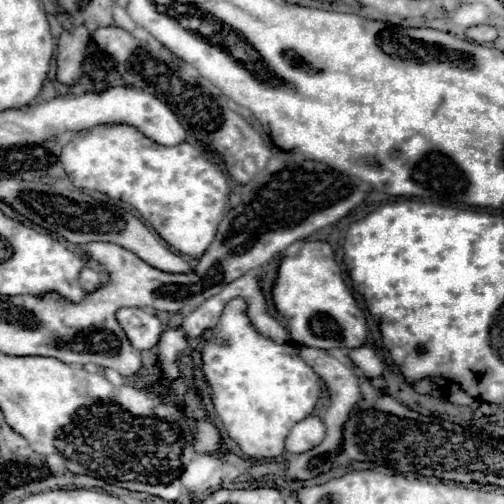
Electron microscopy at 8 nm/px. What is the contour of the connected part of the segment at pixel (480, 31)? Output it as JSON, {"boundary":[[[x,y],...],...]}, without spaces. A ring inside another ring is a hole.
{"boundary":[[[474,26],[468,28],[468,40],[478,42],[478,44],[488,44],[498,38],[498,30],[494,26]]]}

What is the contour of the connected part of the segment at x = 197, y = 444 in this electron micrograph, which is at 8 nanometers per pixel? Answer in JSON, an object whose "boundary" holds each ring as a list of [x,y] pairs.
{"boundary":[[[194,420],[192,424],[192,436],[194,436],[194,452],[196,454],[218,454],[222,450],[222,438],[218,428],[208,420]]]}

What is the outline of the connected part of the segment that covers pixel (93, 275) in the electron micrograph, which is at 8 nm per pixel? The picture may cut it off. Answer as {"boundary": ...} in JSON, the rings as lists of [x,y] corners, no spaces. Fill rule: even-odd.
{"boundary":[[[84,268],[84,270],[80,272],[80,284],[82,284],[84,292],[90,294],[90,292],[98,290],[98,288],[104,284],[104,280],[102,280],[102,276],[100,276],[96,270],[92,270],[92,268]]]}

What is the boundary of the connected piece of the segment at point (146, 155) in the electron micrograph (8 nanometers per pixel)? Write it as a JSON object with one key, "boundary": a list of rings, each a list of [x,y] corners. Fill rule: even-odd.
{"boundary":[[[114,124],[112,128],[94,128],[92,132],[80,132],[74,136],[60,154],[60,162],[72,180],[72,184],[80,190],[96,190],[104,192],[114,200],[122,200],[136,208],[140,216],[152,224],[152,228],[180,254],[200,258],[206,248],[212,244],[216,236],[216,228],[224,216],[226,200],[228,200],[228,182],[222,170],[204,158],[194,146],[182,142],[178,146],[166,148],[148,140],[142,132],[126,124]]]}

